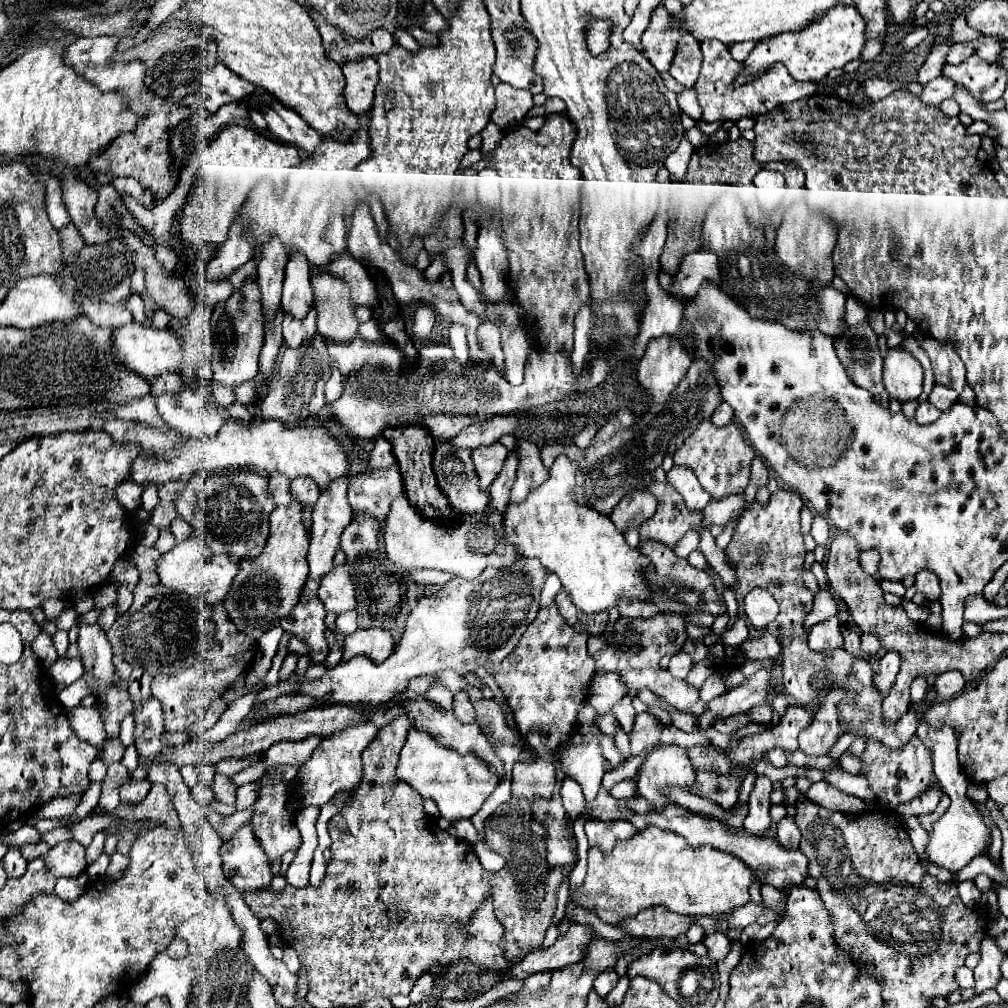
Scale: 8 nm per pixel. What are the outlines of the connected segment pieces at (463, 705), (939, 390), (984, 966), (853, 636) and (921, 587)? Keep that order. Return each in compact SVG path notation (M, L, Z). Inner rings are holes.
M460 691L454 695L454 715L462 721L462 723L472 723L476 719L474 707L470 703L470 697L466 691Z
M934 385L928 401L932 401L934 407L938 407L940 411L944 411L944 409L950 409L950 405L956 403L958 399L956 399L956 391L954 389L948 389L944 385Z
M986 935L982 945L980 945L980 963L974 969L974 991L976 995L988 991L988 989L996 989L998 981L1000 981L1000 963L1004 959L1004 953L998 949L996 941L992 935Z
M842 625L842 635L844 635L844 649L858 657L860 655L860 635L846 625Z
M922 569L920 573L916 573L916 583L914 587L930 601L938 601L940 599L940 581L932 571Z

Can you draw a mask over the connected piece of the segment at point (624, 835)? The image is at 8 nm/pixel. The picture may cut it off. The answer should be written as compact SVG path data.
M588 821L584 827L590 845L600 845L610 849L618 839L628 839L636 833L636 827L630 821Z

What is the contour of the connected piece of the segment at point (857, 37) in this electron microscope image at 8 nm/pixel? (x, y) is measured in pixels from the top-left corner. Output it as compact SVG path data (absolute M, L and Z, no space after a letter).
M836 5L836 9L828 9L824 17L816 17L816 21L812 21L812 25L808 25L808 29L802 29L800 33L780 33L776 37L766 37L764 41L758 41L746 61L742 61L742 71L736 77L734 85L740 87L752 81L776 63L786 65L788 73L796 81L820 81L828 75L830 69L844 67L848 61L860 57L866 45L864 29L866 21L856 7Z

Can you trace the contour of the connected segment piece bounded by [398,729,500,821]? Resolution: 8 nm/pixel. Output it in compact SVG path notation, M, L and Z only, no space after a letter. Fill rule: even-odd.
M416 729L408 733L406 745L402 747L398 777L406 781L414 791L418 791L424 799L434 799L438 803L442 817L446 817L448 821L464 817L470 819L472 815L476 815L482 803L488 799L488 795L496 789L500 781L498 773L490 773L490 767L478 755L460 755L454 749L442 747L432 735Z

